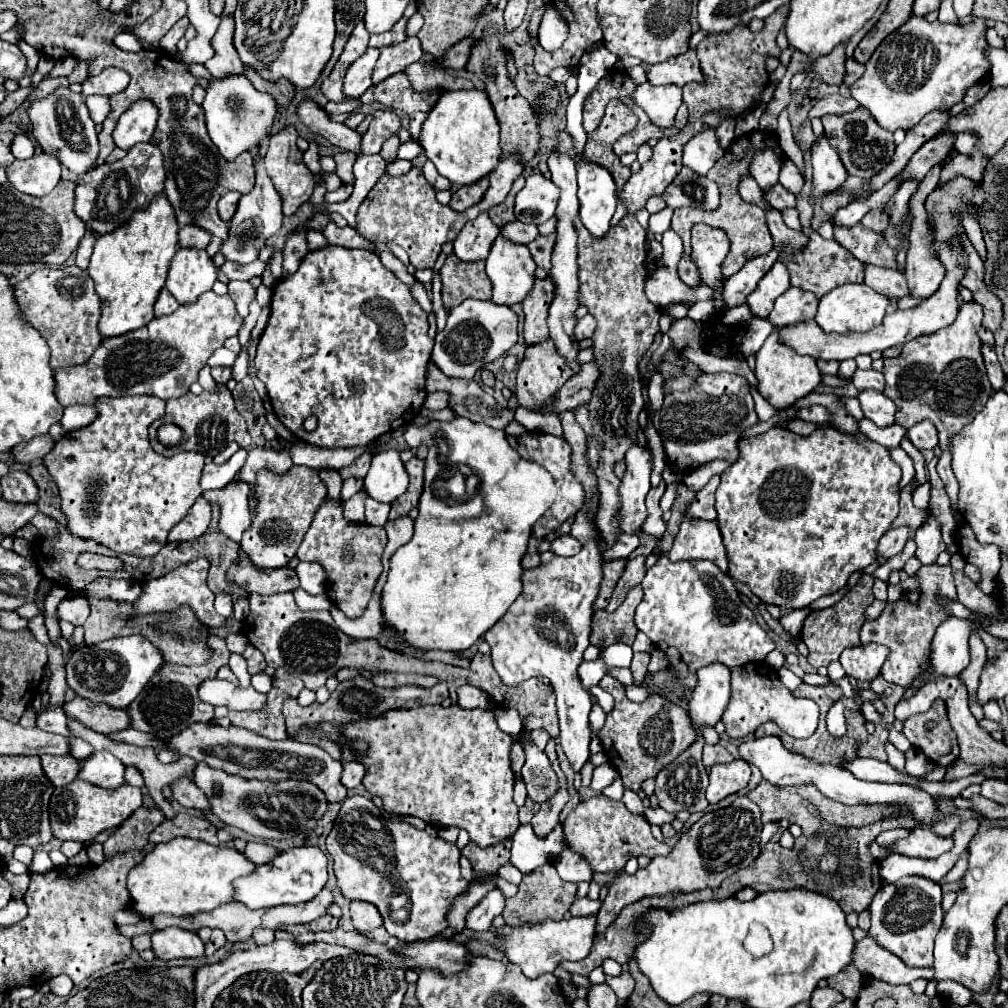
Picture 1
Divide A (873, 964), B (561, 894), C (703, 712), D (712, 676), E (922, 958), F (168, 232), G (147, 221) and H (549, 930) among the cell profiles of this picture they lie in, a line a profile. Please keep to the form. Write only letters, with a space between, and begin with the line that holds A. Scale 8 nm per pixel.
A
B
C D
E
F G
H

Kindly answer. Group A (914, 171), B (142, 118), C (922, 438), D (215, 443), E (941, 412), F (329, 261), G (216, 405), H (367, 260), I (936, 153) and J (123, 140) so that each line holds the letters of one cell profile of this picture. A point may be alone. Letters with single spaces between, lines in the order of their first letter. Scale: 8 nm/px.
A I
B J
C
D G
E
F H

